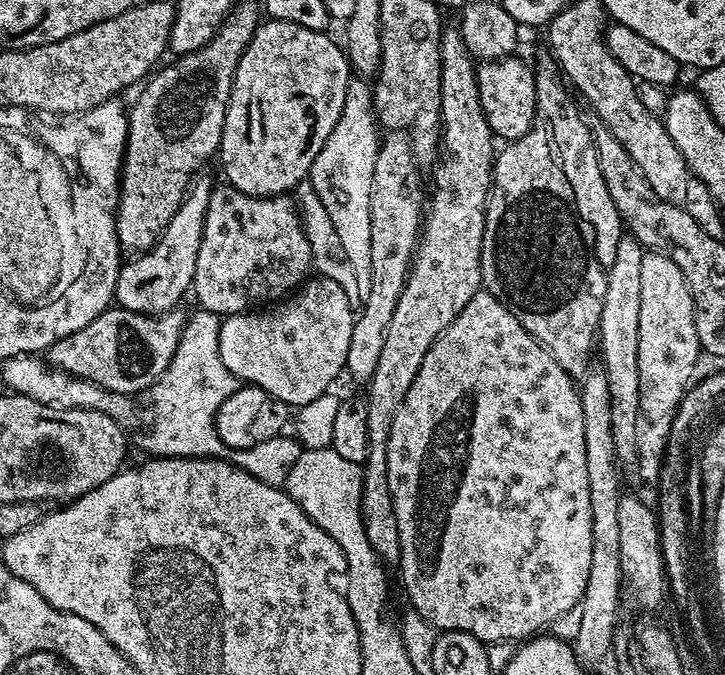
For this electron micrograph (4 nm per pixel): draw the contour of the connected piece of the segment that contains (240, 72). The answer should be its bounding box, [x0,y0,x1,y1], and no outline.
[218,18,350,196]

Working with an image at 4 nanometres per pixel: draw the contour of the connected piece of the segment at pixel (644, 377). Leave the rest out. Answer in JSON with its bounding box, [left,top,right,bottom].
[638,251,702,420]

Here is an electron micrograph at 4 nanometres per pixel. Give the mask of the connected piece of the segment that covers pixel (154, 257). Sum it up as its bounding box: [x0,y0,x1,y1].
[114,174,213,316]

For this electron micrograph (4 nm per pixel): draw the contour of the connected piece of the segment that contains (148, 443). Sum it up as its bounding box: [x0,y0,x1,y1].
[140,310,238,458]

